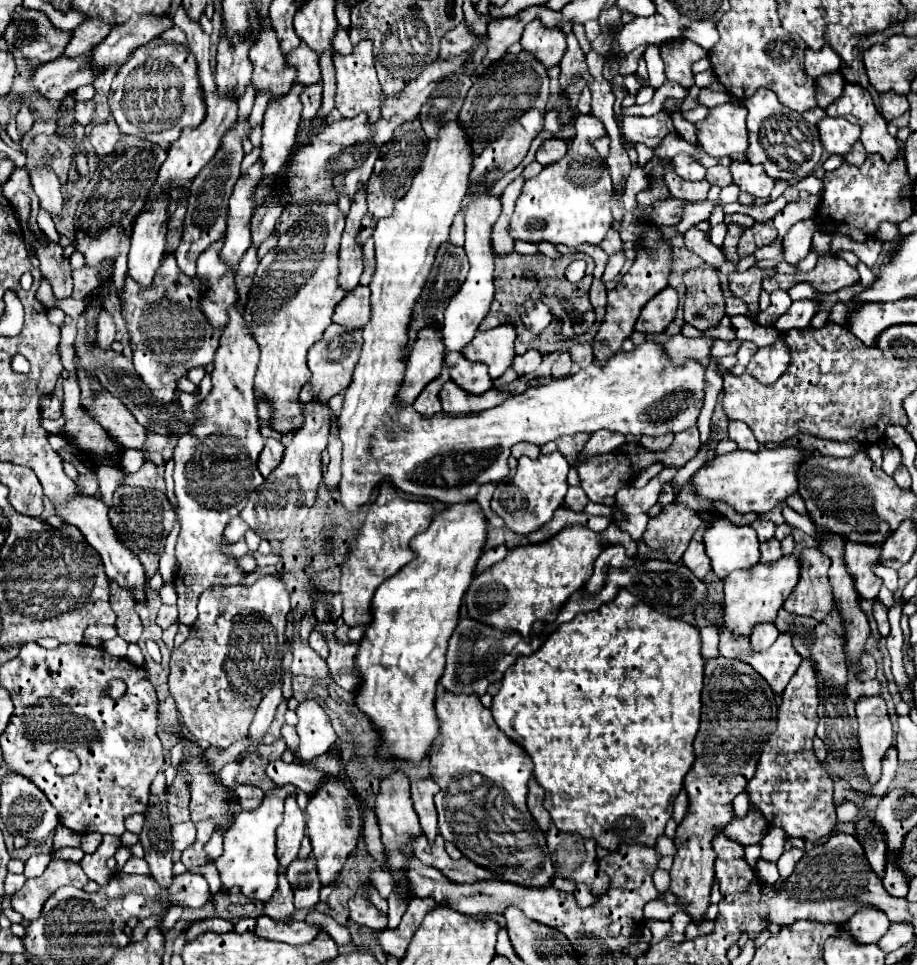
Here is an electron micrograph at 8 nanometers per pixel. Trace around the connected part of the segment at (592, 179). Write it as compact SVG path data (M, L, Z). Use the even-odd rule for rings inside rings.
M580 115L576 121L578 137L570 143L570 149L562 161L556 161L542 169L536 177L528 179L516 201L514 215L510 219L512 239L522 241L550 241L578 247L580 243L600 245L604 235L612 227L612 181L606 161L594 149L594 141L606 135L604 123L594 115Z

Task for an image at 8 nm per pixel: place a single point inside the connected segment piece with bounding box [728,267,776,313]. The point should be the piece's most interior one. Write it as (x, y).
(746, 285)

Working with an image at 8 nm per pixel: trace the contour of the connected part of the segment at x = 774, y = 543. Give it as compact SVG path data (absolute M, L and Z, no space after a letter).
M770 539L766 543L760 545L760 553L762 553L762 563L772 563L772 561L778 561L784 553L780 549L780 541L778 539Z

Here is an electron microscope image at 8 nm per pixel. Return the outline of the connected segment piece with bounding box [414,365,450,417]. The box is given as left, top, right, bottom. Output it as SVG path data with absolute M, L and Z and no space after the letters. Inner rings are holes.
M444 365L444 367L442 367L442 373L440 373L434 381L430 381L430 383L424 387L424 391L420 393L420 397L414 401L414 409L416 409L420 415L430 417L430 415L436 415L436 413L442 411L438 393L440 393L440 389L444 387L444 383L446 383L448 379L450 379L450 377L448 377L448 367Z

